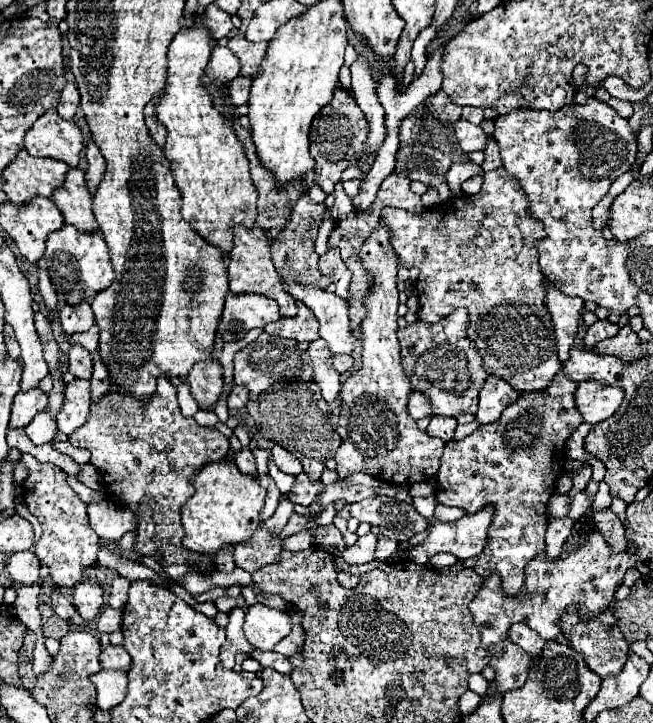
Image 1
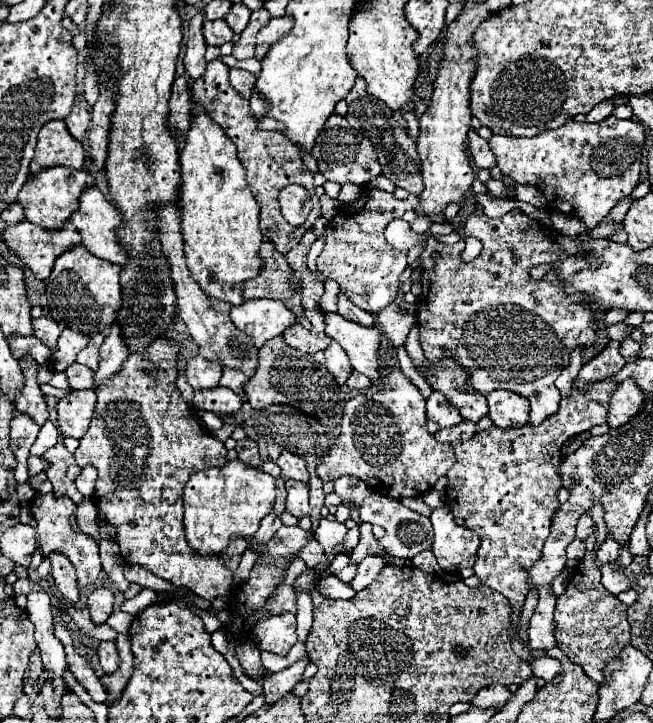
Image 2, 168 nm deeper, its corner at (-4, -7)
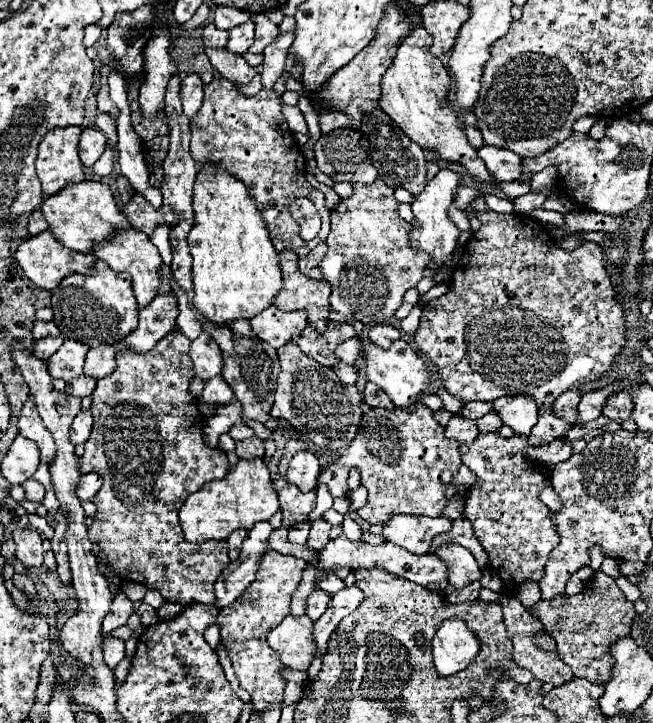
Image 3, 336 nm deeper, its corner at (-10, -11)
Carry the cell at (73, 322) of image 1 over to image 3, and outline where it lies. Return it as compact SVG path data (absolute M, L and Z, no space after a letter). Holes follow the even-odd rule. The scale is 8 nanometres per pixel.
M66 339L62 347L52 355L52 359L48 359L48 373L54 379L64 379L68 383L70 379L82 373L82 363L86 353L88 345L74 339Z

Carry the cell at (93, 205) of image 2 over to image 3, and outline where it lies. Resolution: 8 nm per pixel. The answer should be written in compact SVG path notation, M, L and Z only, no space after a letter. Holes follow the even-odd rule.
M134 227L130 229L118 229L108 241L100 243L94 247L94 255L102 261L106 261L114 271L128 271L132 275L132 287L134 287L134 295L138 299L138 305L148 305L160 285L160 265L162 265L162 257L158 253L158 249L152 245L152 241L148 239L146 233L136 231Z

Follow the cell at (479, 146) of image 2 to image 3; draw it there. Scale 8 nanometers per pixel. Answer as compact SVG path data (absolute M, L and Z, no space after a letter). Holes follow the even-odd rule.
M484 145L478 149L478 157L484 161L484 165L494 175L496 181L516 181L522 175L520 155L508 149Z

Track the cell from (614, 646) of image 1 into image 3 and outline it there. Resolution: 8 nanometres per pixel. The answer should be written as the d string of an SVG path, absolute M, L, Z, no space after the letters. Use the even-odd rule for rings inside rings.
M596 571L594 577L586 581L584 589L574 597L564 595L564 599L536 603L536 617L544 623L544 629L556 639L560 659L570 665L576 677L584 677L594 685L604 685L610 679L610 645L620 637L630 637L634 615L634 605L622 595L614 579L602 571Z

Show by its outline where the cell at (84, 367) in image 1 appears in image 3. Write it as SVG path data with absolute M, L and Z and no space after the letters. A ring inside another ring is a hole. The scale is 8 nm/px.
M80 375L76 379L72 379L68 385L66 385L66 393L68 395L74 395L74 397L86 397L86 395L92 395L96 389L96 379L88 377L88 375Z

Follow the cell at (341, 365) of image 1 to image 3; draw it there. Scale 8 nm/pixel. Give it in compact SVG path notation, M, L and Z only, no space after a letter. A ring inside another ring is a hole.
M366 383L364 385L364 401L370 405L370 407L386 407L386 409L392 409L394 403L388 399L388 395L376 387L376 383Z

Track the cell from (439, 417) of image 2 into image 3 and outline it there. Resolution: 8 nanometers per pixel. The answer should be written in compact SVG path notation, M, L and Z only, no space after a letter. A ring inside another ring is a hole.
M472 401L472 403L464 403L464 407L458 413L454 413L454 415L462 417L462 419L478 419L478 417L486 415L488 411L492 411L492 403Z

